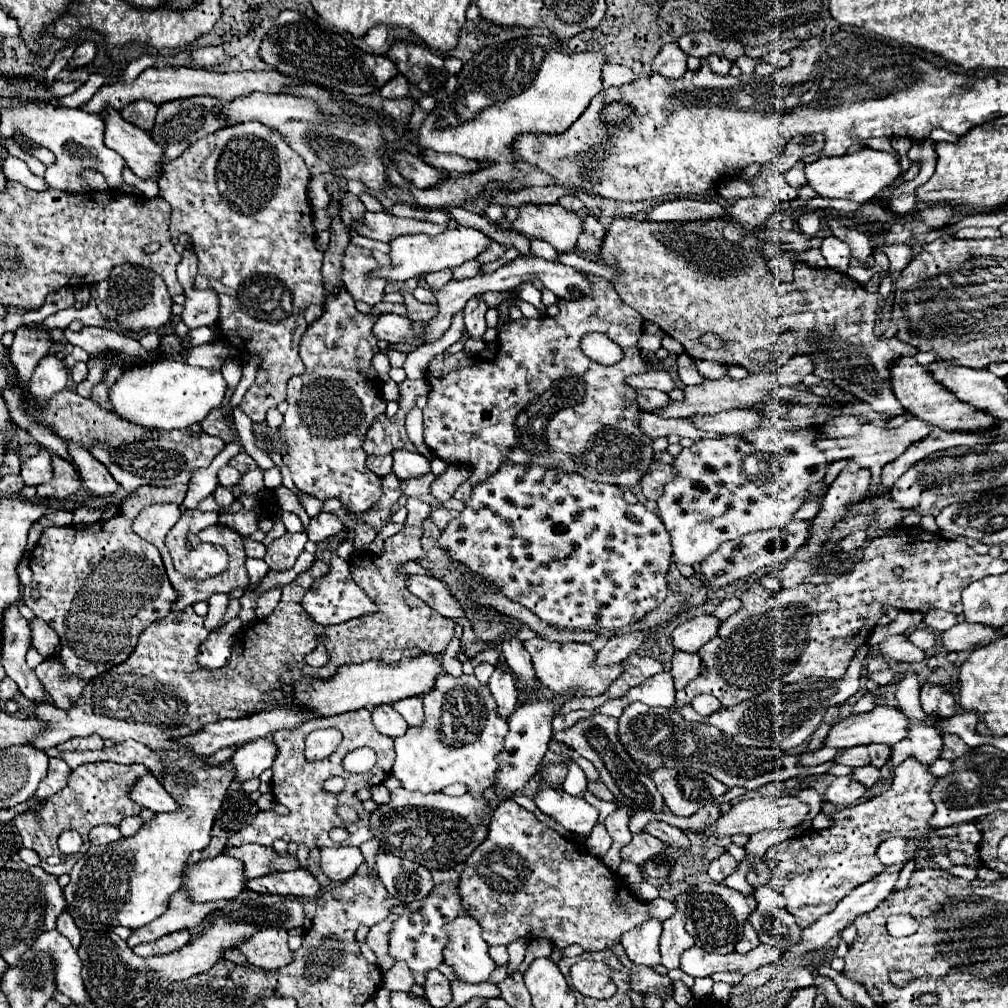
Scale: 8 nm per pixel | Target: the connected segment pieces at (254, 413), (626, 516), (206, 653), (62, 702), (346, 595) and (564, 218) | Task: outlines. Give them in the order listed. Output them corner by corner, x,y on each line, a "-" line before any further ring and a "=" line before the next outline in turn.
253,120
221,128
213,132
213,136
197,140
185,156
179,156
163,166
157,182
159,196
163,196
173,208
171,234
187,232
199,258
195,288
213,288
219,292
221,336
241,352
259,352
263,358
263,368
269,374
269,382
265,386
253,384
247,392
247,404
239,404
239,408
253,422
261,422
265,420
265,412
269,408
285,400
289,378
305,372
299,358
299,342
307,330
303,312
311,304
321,306
325,302
321,280
323,252
315,248
315,228
307,198
309,170
303,158
275,128
=
503,462
503,466
493,476
487,476
483,482
479,482
473,488
473,496
465,502
463,512
447,524
447,528
437,538
437,544
451,560
467,566
467,570
471,570
473,574
479,574
485,582
495,584
501,594
505,594
513,602
523,604
525,608
529,608
533,614
537,614
543,622
551,626
565,628
565,630
619,630
623,626
643,620
649,612
653,612
665,600
667,596
665,574
669,570
671,556
673,556
669,532
665,532
661,518
649,512
643,504
627,504
621,496
623,496
623,490
619,486
593,482
579,476
577,472
569,474
553,466
539,466
531,462
529,464
=
233,618
229,624
217,628
215,632
211,632
205,640
205,644
201,644
199,654
197,654
197,662
201,668
205,670
213,670
213,668
221,668
229,662
231,658
231,650
235,640
239,638
239,632
243,628
243,622
239,618
=
59,658
45,660
43,664
39,664
35,668
39,682
43,684
45,692
51,696
51,700
59,708
67,708
67,704
71,704
85,688
83,680
77,680
75,676
63,678
63,672
65,672
65,668
61,668
=
339,556
331,558
331,566
329,566
329,574
323,576
321,580
317,580
313,584
313,588
305,594
303,598
303,608
305,612
323,626
329,624
341,624
353,618
361,618
367,614
375,614
377,612
377,604
355,584
353,580
353,572
351,572
351,564
=
521,204
513,228
527,238
549,242
557,252
569,252
577,244
577,238
583,230
581,224
583,222
577,214
561,208
559,204

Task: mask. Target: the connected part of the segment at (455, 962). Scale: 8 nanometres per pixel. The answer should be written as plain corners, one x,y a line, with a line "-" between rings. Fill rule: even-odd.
461,914
445,926
449,942
443,950
445,964
451,966
463,982
487,982
497,964
489,958
489,946
481,938
481,926
475,918

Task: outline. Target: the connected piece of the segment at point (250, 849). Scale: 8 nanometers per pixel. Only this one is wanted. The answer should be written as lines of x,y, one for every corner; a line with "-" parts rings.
245,844
237,848
225,848
223,854
233,856
243,862
243,874
245,878
257,878
265,876
269,872
283,872
283,870
295,870
299,868
297,860
289,854
279,856
273,848
261,848
257,844

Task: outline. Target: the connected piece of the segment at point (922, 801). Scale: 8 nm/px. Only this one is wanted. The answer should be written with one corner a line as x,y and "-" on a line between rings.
907,758
895,768
891,790
857,806
849,806
841,812
835,812
835,826
827,830
805,834
801,838
789,838
771,846
765,852
765,864
771,870
767,886
785,898
787,912
797,918
797,924
801,928
807,928
817,922
819,916
833,912
837,902
845,894
881,872
883,864
879,862
875,852
883,840
891,836
918,840
935,836
956,836
956,825
946,828
949,834
944,834
945,829
934,829
933,833
933,828
927,826
935,806
929,800
929,792
935,780
937,778
927,772
925,764

